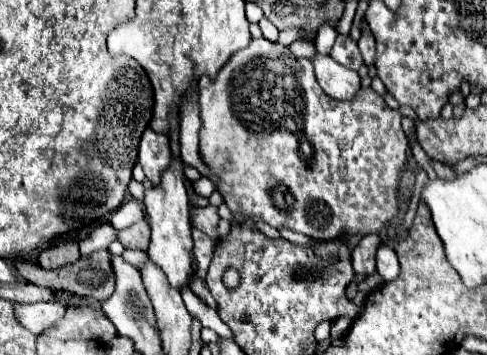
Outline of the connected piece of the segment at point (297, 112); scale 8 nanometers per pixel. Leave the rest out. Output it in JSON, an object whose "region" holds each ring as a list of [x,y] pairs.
{"region":[[[253,39],[251,41],[251,67],[229,67],[233,59],[219,71],[215,81],[209,77],[201,77],[197,81],[199,87],[199,109],[201,109],[201,129],[199,129],[199,153],[203,163],[209,167],[209,179],[213,181],[215,189],[223,195],[225,205],[231,213],[241,213],[251,219],[261,219],[275,229],[291,229],[295,233],[303,233],[307,237],[329,241],[337,237],[353,237],[353,235],[371,235],[381,233],[389,221],[399,213],[399,177],[407,161],[407,139],[401,129],[399,111],[393,111],[385,105],[383,97],[377,95],[371,87],[359,89],[355,99],[351,101],[335,101],[323,93],[319,87],[311,59],[297,59],[291,55],[289,47],[281,43],[273,43],[267,39]]]}

